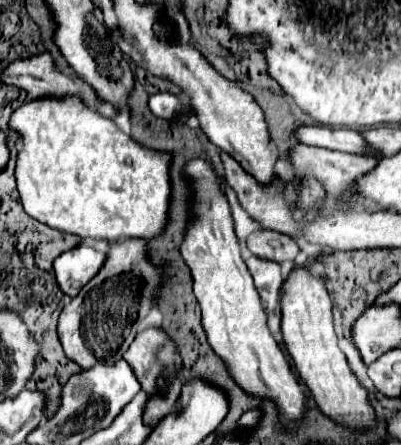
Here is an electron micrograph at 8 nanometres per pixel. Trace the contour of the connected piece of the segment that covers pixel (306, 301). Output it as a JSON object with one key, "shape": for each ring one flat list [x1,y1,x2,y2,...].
{"shape":[[293,270,283,280,281,290,283,290,281,296,283,338,299,376,313,394,313,400,317,402,323,414,331,416,341,424,371,426,375,422,375,414,373,408,369,406,367,390,359,384,359,380,355,378,355,374,347,364,343,350,339,348,331,312,333,302,325,288,325,282,307,270]]}

